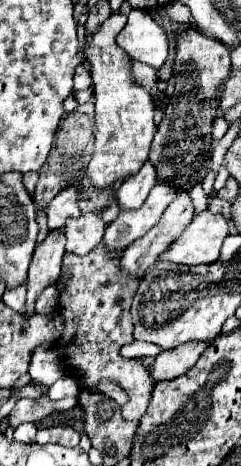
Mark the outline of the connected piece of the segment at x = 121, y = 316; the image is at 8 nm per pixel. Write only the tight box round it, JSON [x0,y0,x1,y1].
[54,242,154,420]

